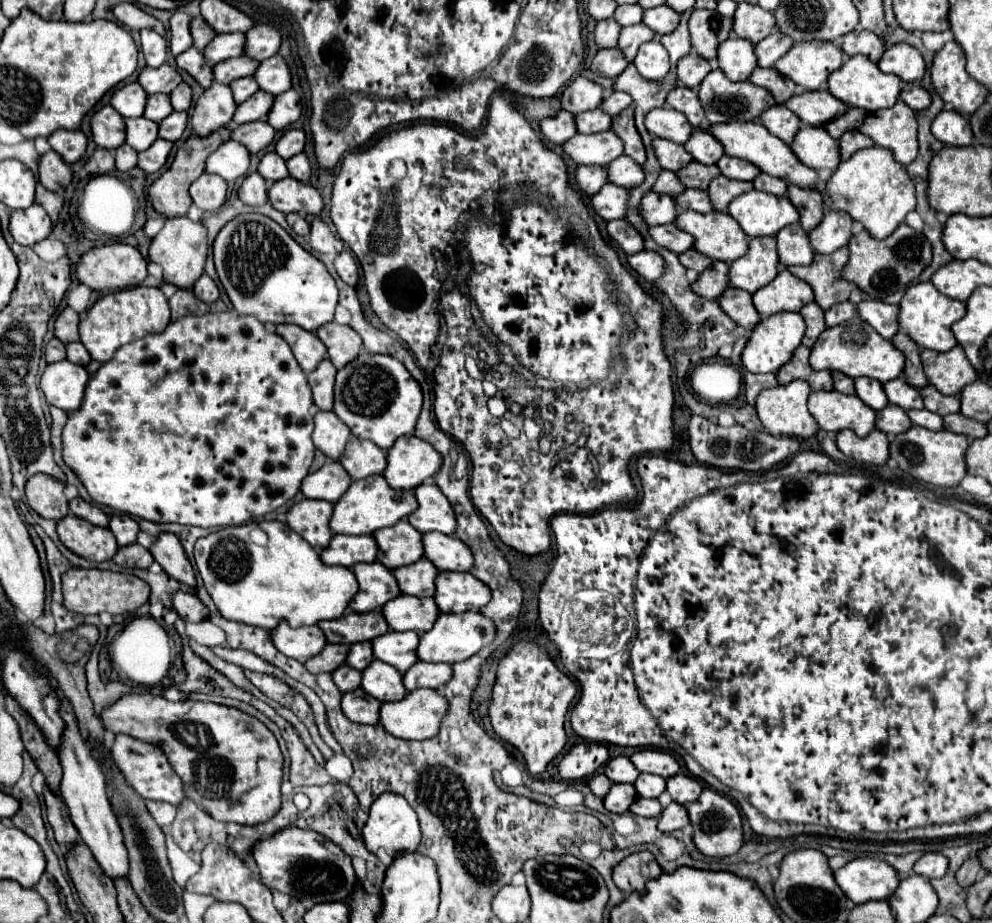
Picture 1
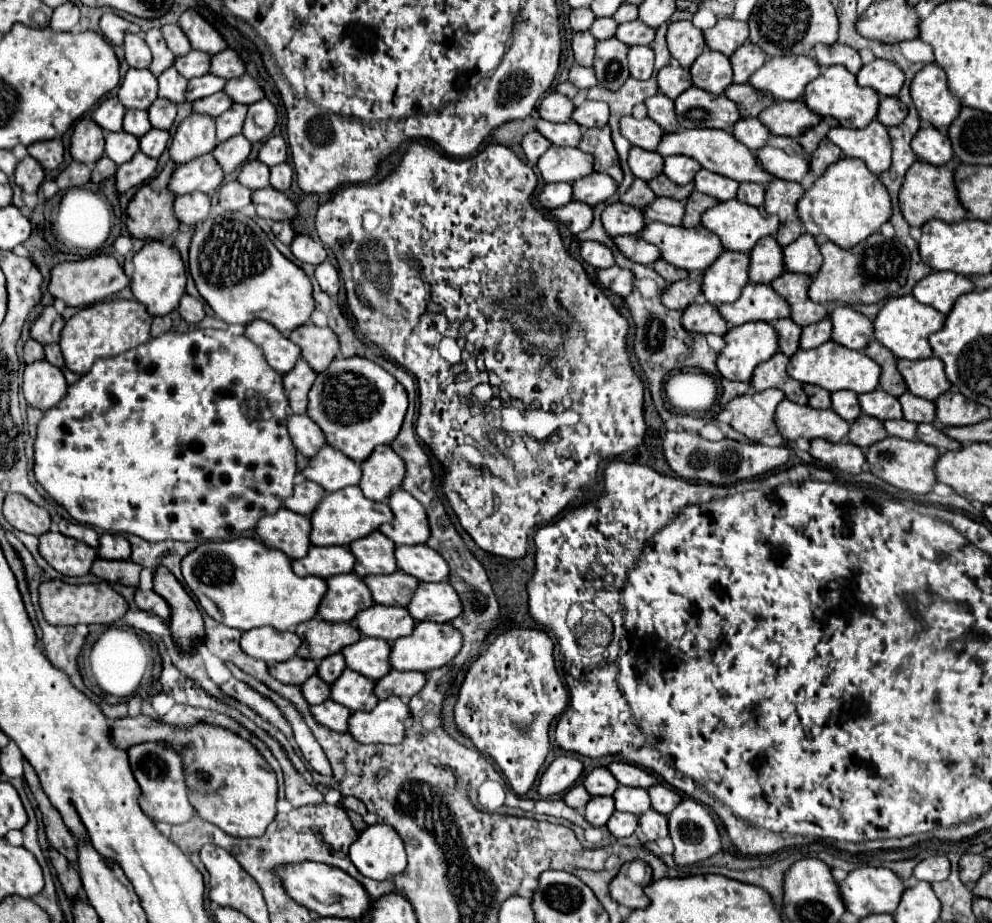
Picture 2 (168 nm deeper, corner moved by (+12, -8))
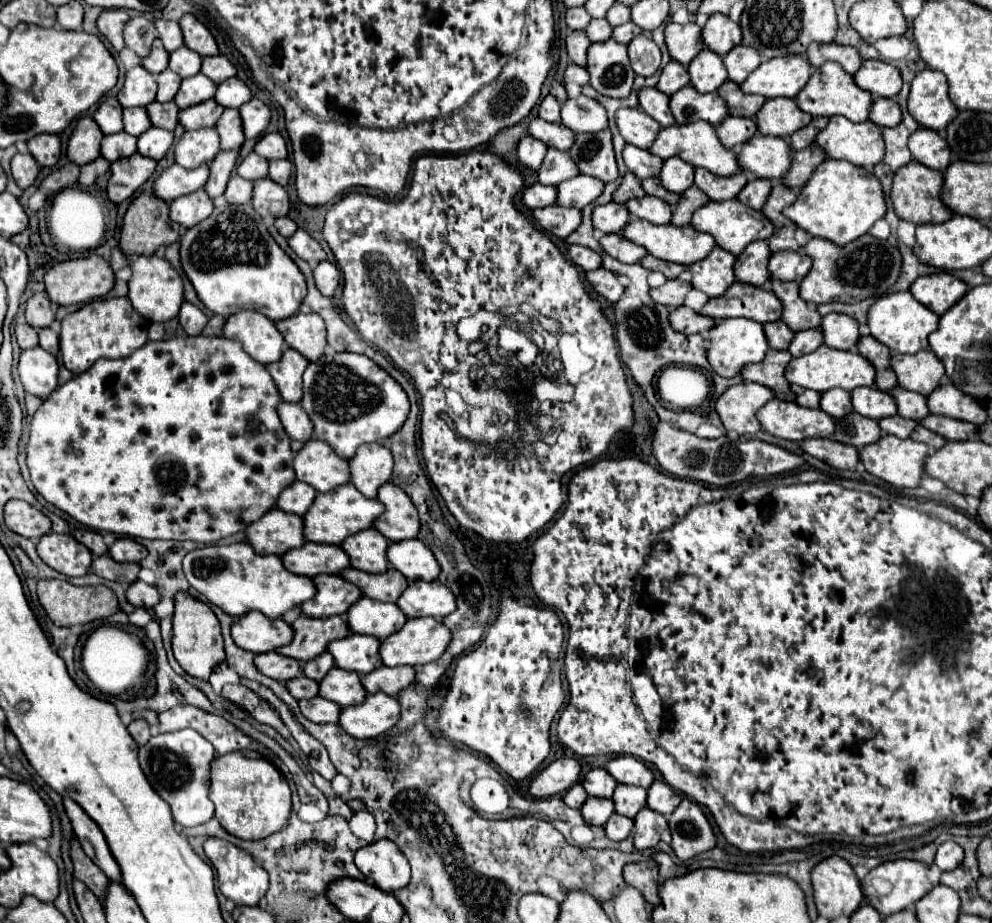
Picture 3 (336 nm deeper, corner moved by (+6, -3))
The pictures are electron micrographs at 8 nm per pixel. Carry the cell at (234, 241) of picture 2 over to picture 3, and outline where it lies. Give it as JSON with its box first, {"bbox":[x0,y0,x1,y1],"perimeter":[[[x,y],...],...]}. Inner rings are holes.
{"bbox":[181,204,307,322],"perimeter":[[[223,204],[209,220],[189,228],[181,238],[181,264],[203,304],[225,318],[239,310],[257,310],[279,322],[297,314],[307,296],[299,266],[277,246],[251,204]]]}

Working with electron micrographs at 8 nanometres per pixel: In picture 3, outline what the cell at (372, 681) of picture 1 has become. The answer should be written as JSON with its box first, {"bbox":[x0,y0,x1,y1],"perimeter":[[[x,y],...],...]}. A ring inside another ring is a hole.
{"bbox":[319,668,367,706],"perimeter":[[[333,668],[333,672],[319,682],[319,696],[333,700],[339,706],[355,706],[367,698],[361,676],[343,668]]]}

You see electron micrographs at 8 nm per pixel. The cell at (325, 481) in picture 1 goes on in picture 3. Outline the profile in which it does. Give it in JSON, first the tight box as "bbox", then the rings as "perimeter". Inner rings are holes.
{"bbox":[277,480,317,516],"perimeter":[[[297,480],[281,492],[281,496],[277,500],[277,508],[303,516],[307,512],[307,508],[313,504],[315,496],[317,496],[317,492],[313,486]]]}

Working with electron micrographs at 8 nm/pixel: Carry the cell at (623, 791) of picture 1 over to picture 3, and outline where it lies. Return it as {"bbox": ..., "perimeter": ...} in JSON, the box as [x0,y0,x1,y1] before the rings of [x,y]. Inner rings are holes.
{"bbox":[581,798,615,826],"perimeter":[[[587,798],[587,802],[581,808],[585,822],[591,826],[603,826],[613,812],[615,806],[611,798]]]}

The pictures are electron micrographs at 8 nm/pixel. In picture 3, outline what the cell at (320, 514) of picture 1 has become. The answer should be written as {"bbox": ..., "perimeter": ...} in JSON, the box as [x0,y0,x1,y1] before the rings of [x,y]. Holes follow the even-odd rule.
{"bbox":[247,508,305,554],"perimeter":[[[271,508],[261,520],[249,524],[247,540],[257,554],[285,554],[293,548],[301,548],[305,542],[303,518],[287,514],[279,508]]]}

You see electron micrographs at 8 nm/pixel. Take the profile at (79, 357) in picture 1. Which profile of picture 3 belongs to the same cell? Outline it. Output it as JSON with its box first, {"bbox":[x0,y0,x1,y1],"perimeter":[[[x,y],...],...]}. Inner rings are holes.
{"bbox":[39,328,59,356],"perimeter":[[[41,328],[39,332],[39,346],[51,352],[53,356],[59,356],[59,334],[53,328]]]}

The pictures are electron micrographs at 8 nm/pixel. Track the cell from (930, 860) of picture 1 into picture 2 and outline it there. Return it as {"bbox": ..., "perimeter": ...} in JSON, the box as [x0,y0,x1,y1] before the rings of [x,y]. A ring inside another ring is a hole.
{"bbox":[915,855,951,881],"perimeter":[[[933,855],[915,867],[915,877],[919,881],[945,881],[949,877],[951,863],[945,855]]]}

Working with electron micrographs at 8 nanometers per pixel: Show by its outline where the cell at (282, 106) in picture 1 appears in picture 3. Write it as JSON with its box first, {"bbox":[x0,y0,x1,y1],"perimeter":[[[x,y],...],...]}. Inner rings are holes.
{"bbox":[239,98,271,138],"perimeter":[[[257,98],[243,104],[239,108],[239,112],[241,112],[241,120],[243,120],[245,138],[259,138],[265,132],[265,128],[269,126],[269,122],[271,122],[269,106],[265,102],[257,100]]]}

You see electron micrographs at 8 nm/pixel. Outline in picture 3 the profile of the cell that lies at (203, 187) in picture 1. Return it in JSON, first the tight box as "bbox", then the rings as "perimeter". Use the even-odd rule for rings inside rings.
{"bbox":[171,190,213,228],"perimeter":[[[197,190],[189,196],[181,196],[171,204],[171,220],[181,224],[183,228],[191,228],[203,222],[213,212],[213,200],[207,196],[205,190]]]}

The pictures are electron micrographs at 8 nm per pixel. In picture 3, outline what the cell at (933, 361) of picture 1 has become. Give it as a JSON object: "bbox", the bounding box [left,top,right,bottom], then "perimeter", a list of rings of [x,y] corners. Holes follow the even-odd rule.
{"bbox":[891,350,945,396],"perimeter":[[[921,350],[917,354],[893,352],[891,366],[901,388],[919,392],[923,396],[929,396],[945,376],[945,366],[931,350]]]}

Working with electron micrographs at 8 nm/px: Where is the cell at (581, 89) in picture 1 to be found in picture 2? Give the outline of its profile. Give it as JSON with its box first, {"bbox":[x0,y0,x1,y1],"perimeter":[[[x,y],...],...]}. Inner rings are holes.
{"bbox":[539,93,575,123],"perimeter":[[[549,93],[543,97],[541,105],[539,105],[539,115],[545,121],[551,123],[567,123],[571,121],[571,113],[573,113],[575,105],[571,99],[567,99],[565,95],[559,93]]]}

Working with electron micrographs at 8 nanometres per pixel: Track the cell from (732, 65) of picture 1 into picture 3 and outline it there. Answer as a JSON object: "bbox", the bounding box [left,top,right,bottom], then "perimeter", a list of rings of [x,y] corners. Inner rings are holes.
{"bbox":[689,50,727,92],"perimeter":[[[701,50],[689,64],[691,84],[697,92],[717,92],[723,82],[727,82],[727,70],[719,54],[711,50]]]}

